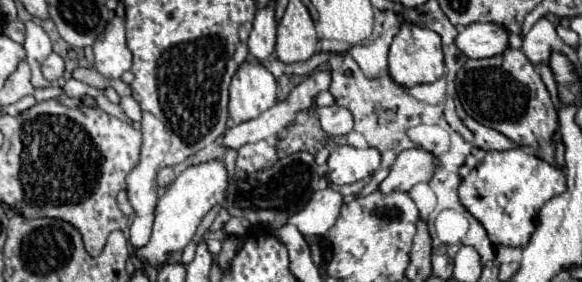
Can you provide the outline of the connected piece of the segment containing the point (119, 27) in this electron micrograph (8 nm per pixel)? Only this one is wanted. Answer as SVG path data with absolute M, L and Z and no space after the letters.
M115 17L105 33L95 41L93 45L95 53L95 69L109 79L119 79L125 71L131 69L133 53L127 47L125 37L125 21L121 17Z

